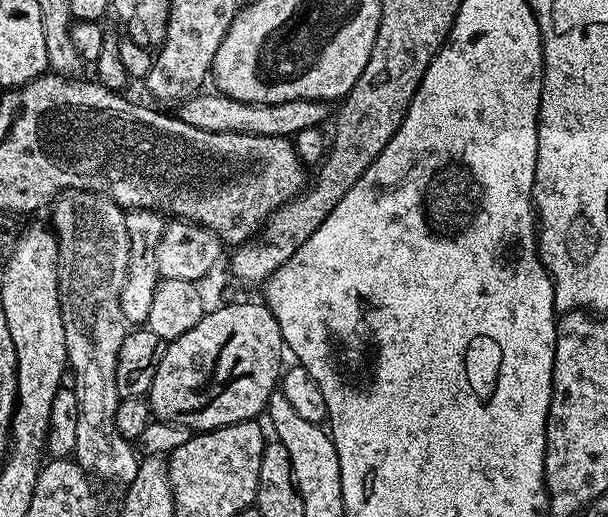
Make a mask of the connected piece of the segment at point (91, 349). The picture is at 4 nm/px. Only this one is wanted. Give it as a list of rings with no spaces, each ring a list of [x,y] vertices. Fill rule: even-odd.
[[[62,192],[53,201],[51,211],[51,227],[59,250],[57,277],[63,334],[67,338],[68,367],[75,376],[73,393],[79,402],[73,456],[90,477],[128,486],[137,473],[139,452],[119,434],[119,426],[115,426],[119,399],[115,366],[119,362],[119,346],[123,346],[127,334],[121,305],[129,265],[125,212],[115,201],[98,192]]]

